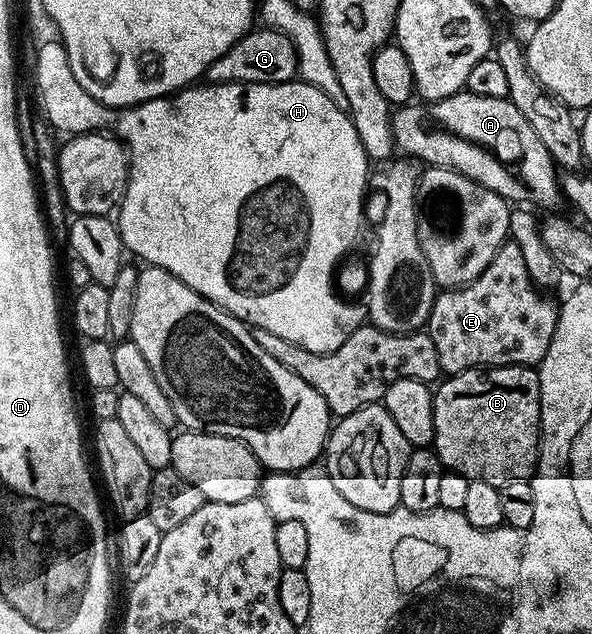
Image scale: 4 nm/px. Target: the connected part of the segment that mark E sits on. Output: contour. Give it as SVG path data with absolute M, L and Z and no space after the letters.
M506 242L494 254L490 266L474 278L474 282L462 288L449 288L437 295L436 301L428 315L426 331L434 338L434 346L438 350L438 362L445 373L455 374L468 372L471 368L505 368L511 364L539 366L546 358L546 350L550 350L550 342L556 329L557 305L543 300L530 274L526 274L526 262L522 262L522 254L518 246Z

